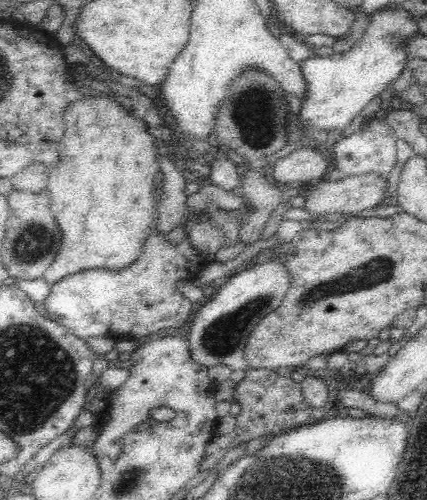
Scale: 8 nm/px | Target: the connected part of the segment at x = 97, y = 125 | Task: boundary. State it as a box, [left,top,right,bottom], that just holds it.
[42,95,161,285]

